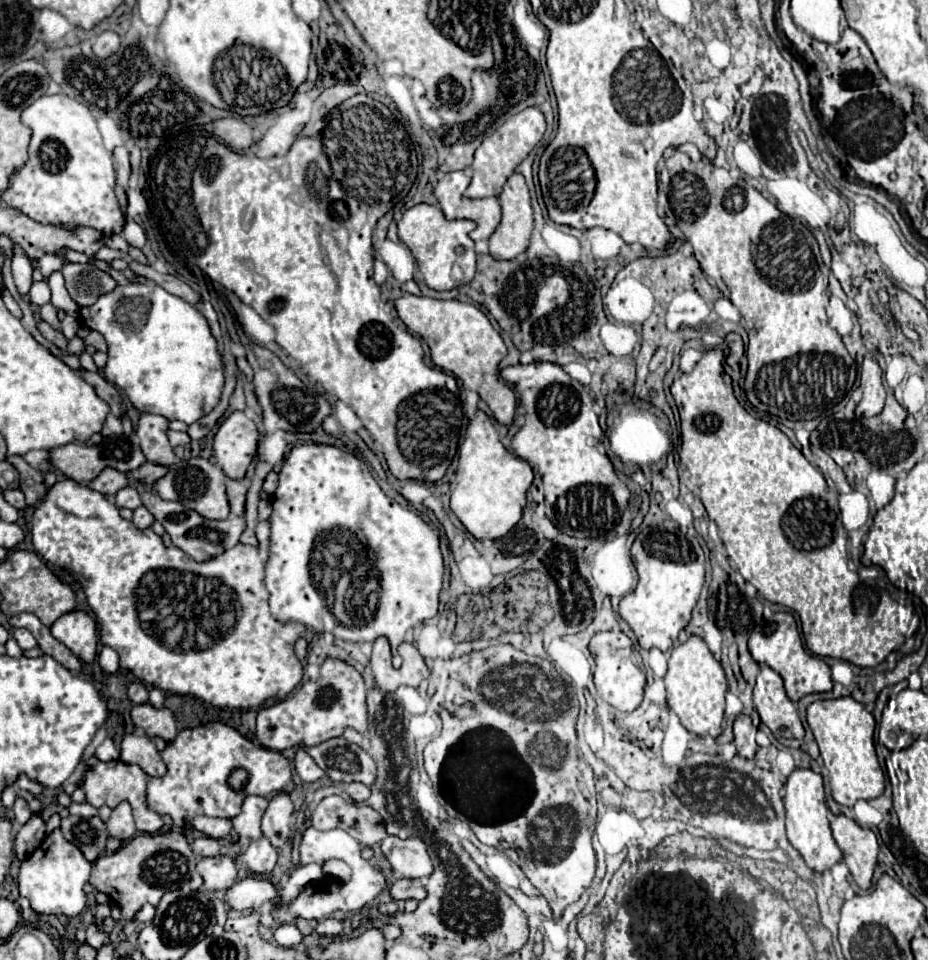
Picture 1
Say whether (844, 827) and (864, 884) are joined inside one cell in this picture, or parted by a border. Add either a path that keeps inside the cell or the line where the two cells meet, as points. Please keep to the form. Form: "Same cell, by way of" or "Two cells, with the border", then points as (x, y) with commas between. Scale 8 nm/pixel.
Same cell, by way of (858, 855), (864, 881)

